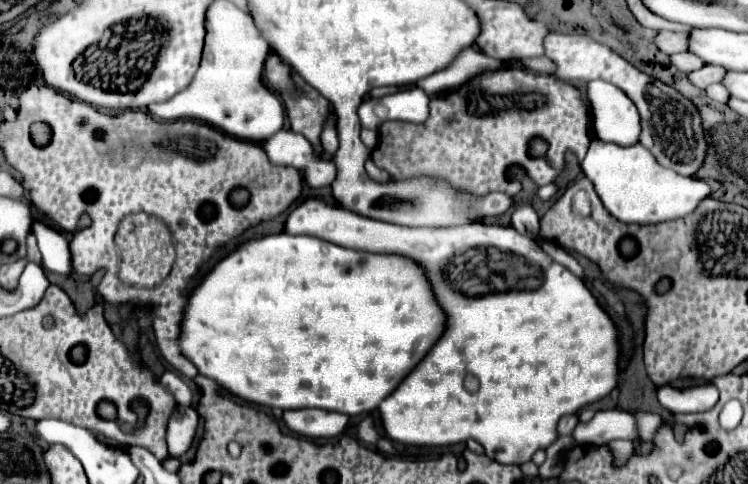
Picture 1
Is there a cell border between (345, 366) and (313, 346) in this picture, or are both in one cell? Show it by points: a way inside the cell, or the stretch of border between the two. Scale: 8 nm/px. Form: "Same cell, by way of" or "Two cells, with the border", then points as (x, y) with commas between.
Same cell, by way of (331, 352)

